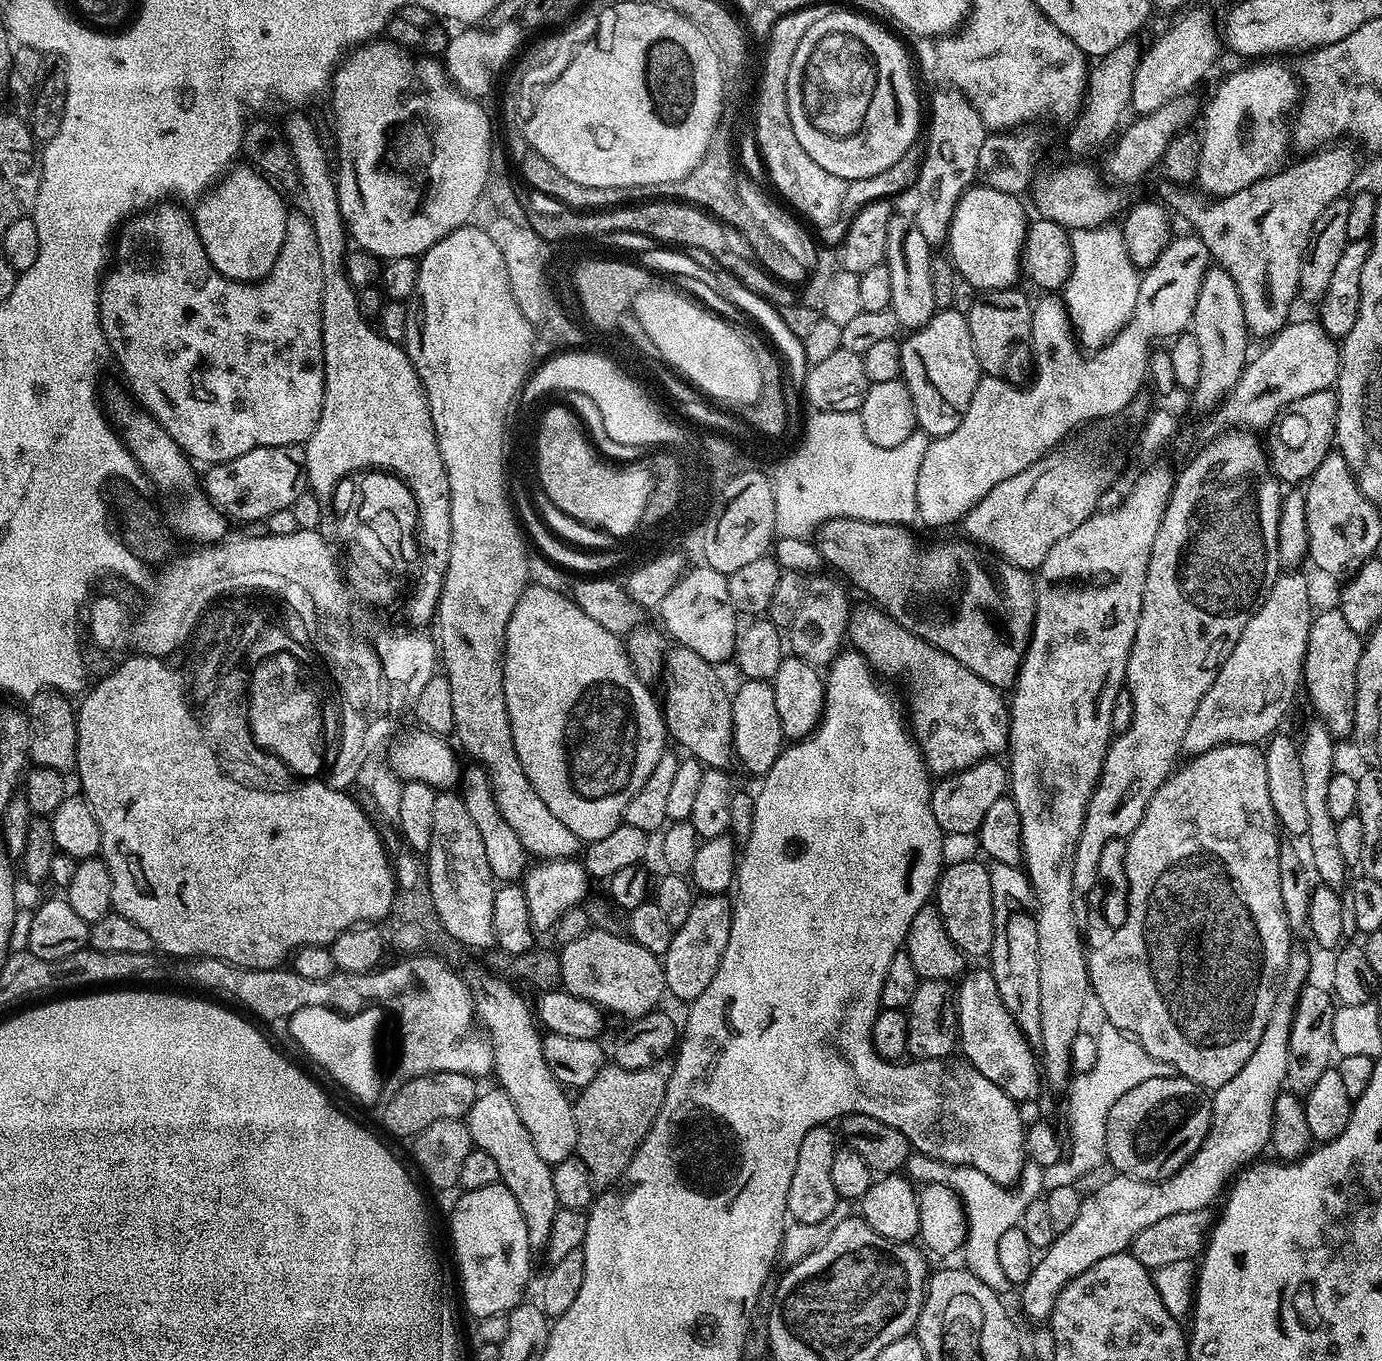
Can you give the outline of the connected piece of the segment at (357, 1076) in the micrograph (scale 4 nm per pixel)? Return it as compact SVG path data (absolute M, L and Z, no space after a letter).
M310 1006L298 1009L289 1017L289 1028L295 1042L348 1093L364 1104L374 1103L383 1093L383 1079L374 1072L375 1055L372 1042L380 1024L380 1012L370 1010L354 1020L348 1020L334 1009Z

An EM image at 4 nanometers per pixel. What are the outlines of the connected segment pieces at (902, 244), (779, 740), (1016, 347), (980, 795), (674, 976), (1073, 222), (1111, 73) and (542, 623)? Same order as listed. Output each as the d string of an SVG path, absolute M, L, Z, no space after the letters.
M894 218L888 223L888 251L886 263L890 270L892 286L892 312L900 316L903 329L915 330L926 326L930 318L937 313L935 294L938 285L932 281L933 245L926 242L922 230L911 219Z
M744 680L732 698L732 746L735 759L756 778L763 778L774 766L786 747L782 722L778 718L778 706L774 703L774 690L766 680Z
M1019 287L998 288L988 290L981 298L973 299L972 308L967 312L970 334L974 342L974 350L978 354L981 373L997 380L1010 380L1020 382L1027 372L1030 372L1030 365L1033 363L1032 355L1032 309L1033 301L1028 301L1028 296L1024 292L1019 292Z
M999 759L983 760L974 766L970 766L961 772L954 772L951 776L945 776L933 787L932 809L934 818L938 818L938 826L945 833L967 832L979 833L982 826L982 818L990 811L990 806L998 802L1009 791L1010 772L1007 767L1000 765Z
M700 894L693 899L686 922L673 931L670 950L666 950L662 957L664 987L669 997L677 996L680 1000L691 1002L702 994L702 990L706 990L706 986L710 986L718 970L718 962L722 962L722 954L726 954L726 942L730 942L732 905L733 901L724 894Z
M1072 162L1069 168L1060 168L1057 172L1037 175L1030 188L1030 197L1036 203L1041 217L1069 230L1094 228L1107 225L1116 216L1120 208L1120 196L1115 187L1104 185L1105 177L1095 172L1088 162Z
M1129 42L1099 57L1097 64L1100 65L1097 68L1095 65L1089 71L1086 99L1075 117L1076 125L1068 136L1068 152L1072 158L1088 158L1091 152L1098 151L1104 143L1107 145L1121 131L1125 123L1124 115L1132 108L1134 74L1140 64L1141 55L1142 48L1136 42Z
M533 583L524 589L524 593L518 598L518 602L514 606L514 614L510 614L510 622L504 625L504 699L506 700L506 712L510 718L510 730L514 738L514 750L518 750L518 762L522 762L522 770L526 770L526 778L530 778L530 786L534 786L534 790L538 794L538 798L542 798L542 802L546 802L546 806L550 806L550 814L554 814L554 818L558 818L558 822L566 822L569 830L574 830L574 834L581 842L591 842L598 838L606 838L606 834L610 834L610 830L614 830L624 819L624 811L630 802L630 798L634 798L634 794L638 794L638 790L642 790L642 782L646 782L646 778L650 778L650 770L654 770L654 766L658 766L658 758L666 751L666 725L662 715L661 705L652 697L653 689L640 681L638 674L632 668L630 658L624 649L624 642L621 637L614 635L610 630L606 630L602 626L598 626L598 622L594 622L594 618L589 616L576 605L571 595L559 592L556 588L547 588L544 584Z

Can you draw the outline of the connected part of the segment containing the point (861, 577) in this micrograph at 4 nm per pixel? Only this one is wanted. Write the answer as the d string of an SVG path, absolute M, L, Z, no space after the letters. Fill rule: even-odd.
M834 518L820 527L818 547L825 565L834 564L840 571L849 572L866 595L873 596L879 607L915 636L950 654L987 684L1011 689L1036 621L1033 573L1023 572L987 550L978 551L977 545L963 539L927 548L916 544L912 531L903 524ZM896 568L920 569L896 576Z

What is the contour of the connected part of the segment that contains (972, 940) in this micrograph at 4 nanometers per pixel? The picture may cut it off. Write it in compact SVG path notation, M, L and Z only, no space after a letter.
M980 858L948 864L936 884L934 907L940 912L946 934L950 934L954 946L968 958L987 957L994 942L994 898L990 894L988 869L989 865Z

